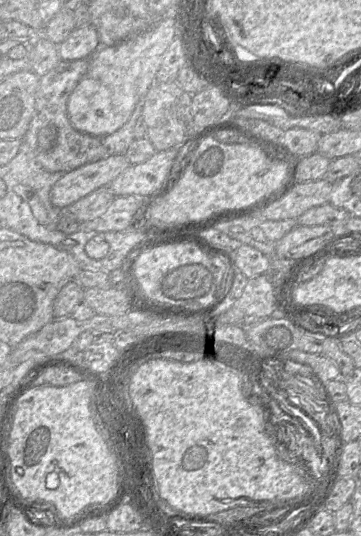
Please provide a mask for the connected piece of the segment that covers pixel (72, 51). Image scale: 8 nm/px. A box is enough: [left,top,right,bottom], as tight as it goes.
[58,25,100,61]

